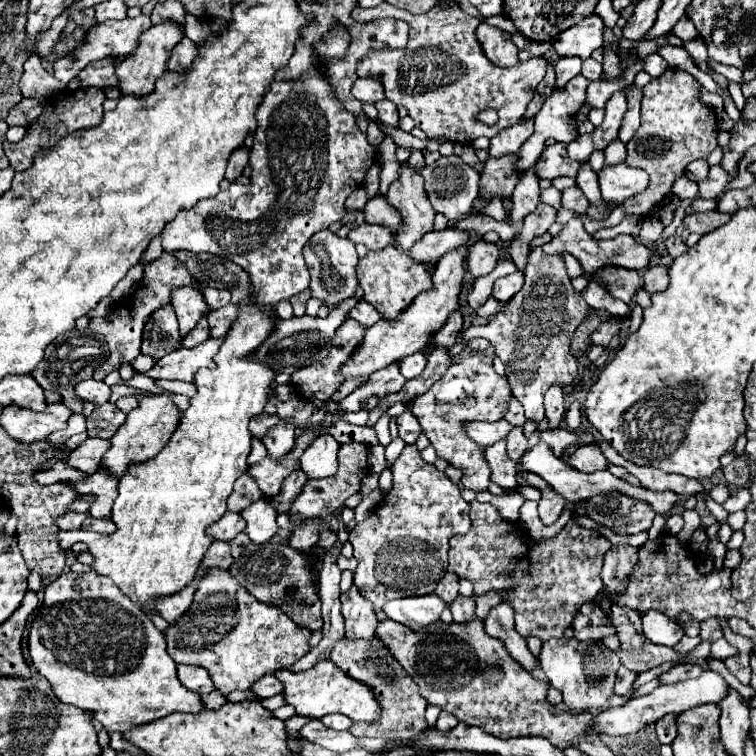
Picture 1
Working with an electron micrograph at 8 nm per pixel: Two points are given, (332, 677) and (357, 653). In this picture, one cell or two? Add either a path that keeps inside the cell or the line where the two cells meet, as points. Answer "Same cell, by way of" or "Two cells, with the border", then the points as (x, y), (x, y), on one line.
Two cells, with the border (328, 659), (350, 678), (358, 680), (358, 682), (362, 682), (362, 684), (366, 684), (368, 688), (372, 689), (381, 708), (380, 717), (376, 722)

